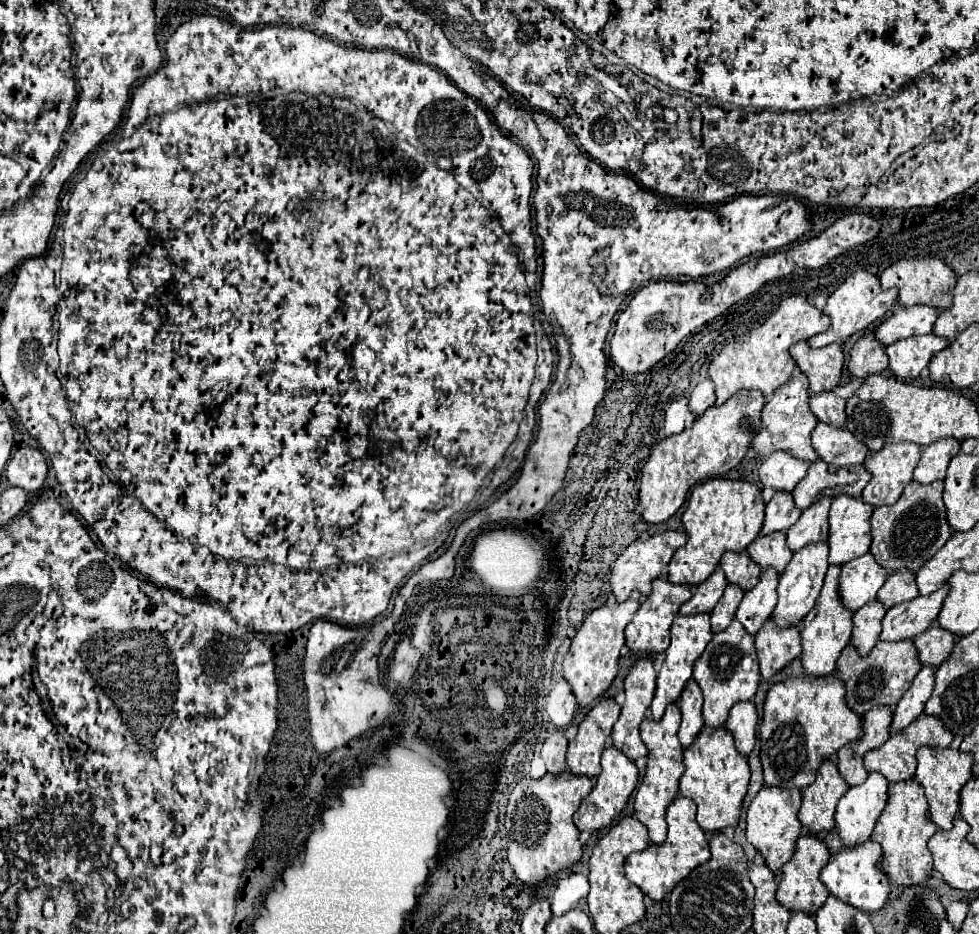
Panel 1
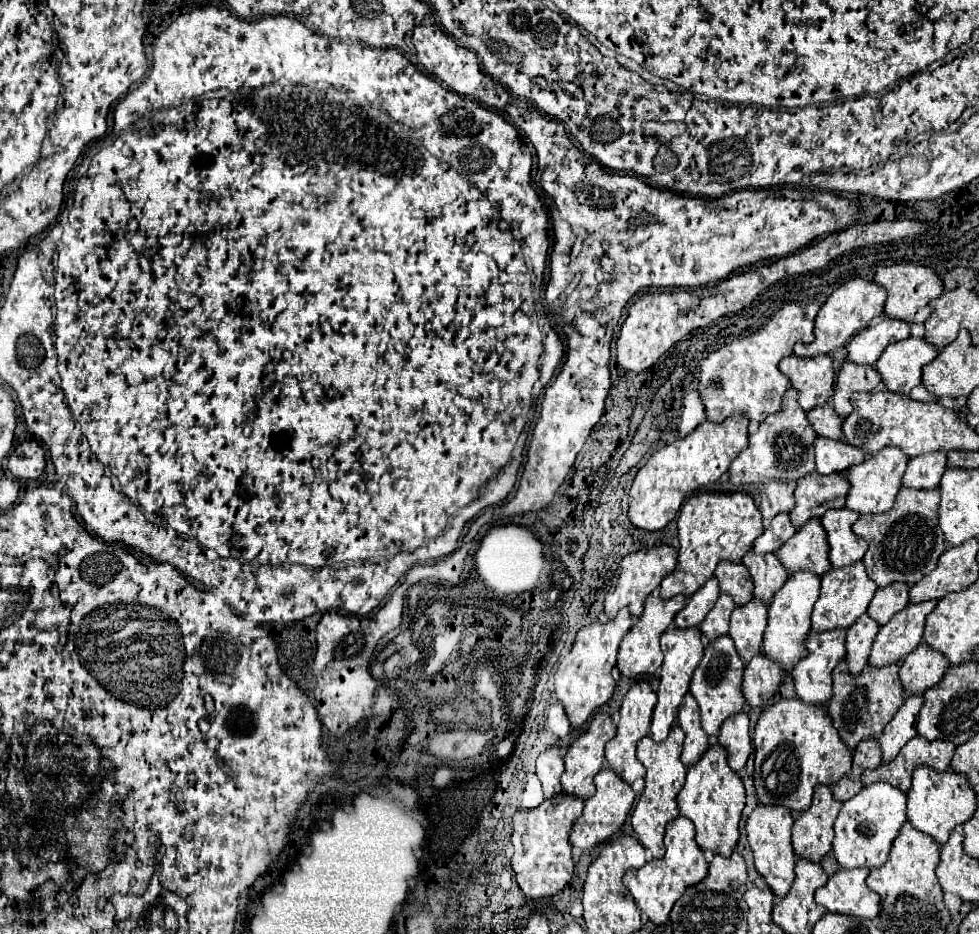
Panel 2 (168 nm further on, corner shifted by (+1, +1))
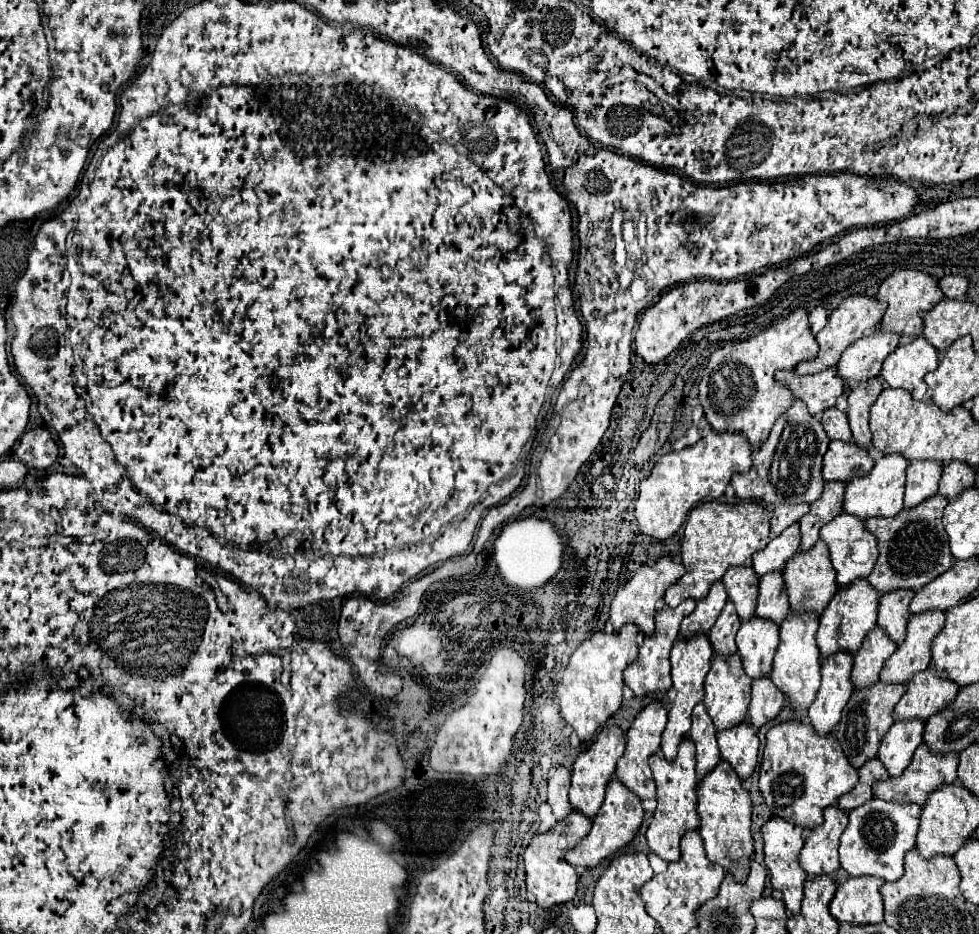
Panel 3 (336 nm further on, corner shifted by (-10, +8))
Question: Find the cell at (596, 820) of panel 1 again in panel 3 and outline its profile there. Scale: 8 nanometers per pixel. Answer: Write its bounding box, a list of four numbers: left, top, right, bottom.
[566,779,644,869]

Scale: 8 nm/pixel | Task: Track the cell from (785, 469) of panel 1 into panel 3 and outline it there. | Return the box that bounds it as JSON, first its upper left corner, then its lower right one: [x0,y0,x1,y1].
[772,503,810,535]

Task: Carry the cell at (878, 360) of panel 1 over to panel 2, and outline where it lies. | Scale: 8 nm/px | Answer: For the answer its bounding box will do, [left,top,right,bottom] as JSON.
[833,362,881,416]

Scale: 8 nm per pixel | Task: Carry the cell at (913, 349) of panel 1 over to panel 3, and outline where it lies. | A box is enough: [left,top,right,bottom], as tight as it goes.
[880,337,938,401]

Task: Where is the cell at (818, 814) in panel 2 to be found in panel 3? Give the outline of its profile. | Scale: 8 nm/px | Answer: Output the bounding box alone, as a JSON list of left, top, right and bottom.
[798,807,848,875]

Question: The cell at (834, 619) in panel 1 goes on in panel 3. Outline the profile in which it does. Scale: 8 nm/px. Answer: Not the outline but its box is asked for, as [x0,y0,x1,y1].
[810,653,854,735]

